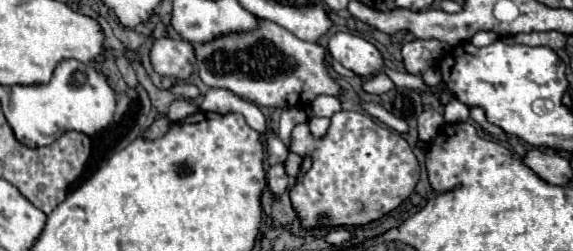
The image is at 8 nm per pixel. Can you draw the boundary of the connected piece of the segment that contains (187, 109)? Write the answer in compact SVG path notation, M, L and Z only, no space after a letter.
M179 99L179 101L171 103L171 107L169 107L169 119L171 121L181 121L181 119L185 119L185 117L197 113L197 111L199 111L199 107L195 103Z

